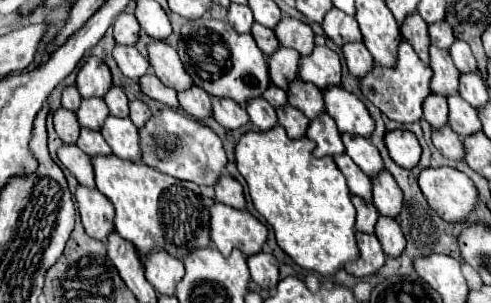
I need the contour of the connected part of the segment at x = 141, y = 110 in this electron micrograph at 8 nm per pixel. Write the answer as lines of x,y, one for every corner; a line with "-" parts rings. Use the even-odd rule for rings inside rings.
139,100
129,102
129,110
131,110
129,118
133,120
133,124
135,124
137,128
139,128
139,126
143,126
143,124
145,124
145,120
149,120
149,118
151,118
151,110
147,108
147,104
143,104
143,102
139,102

